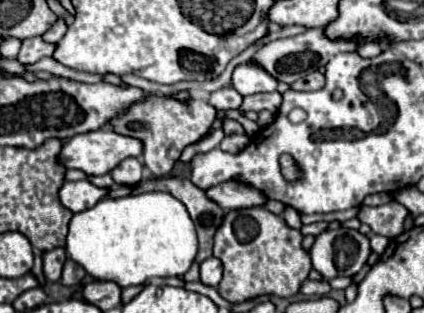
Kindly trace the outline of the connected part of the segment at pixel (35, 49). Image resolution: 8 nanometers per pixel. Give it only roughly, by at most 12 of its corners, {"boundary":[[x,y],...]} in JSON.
{"boundary":[[40,37],[22,41],[20,63],[36,63],[52,55],[54,45]]}

